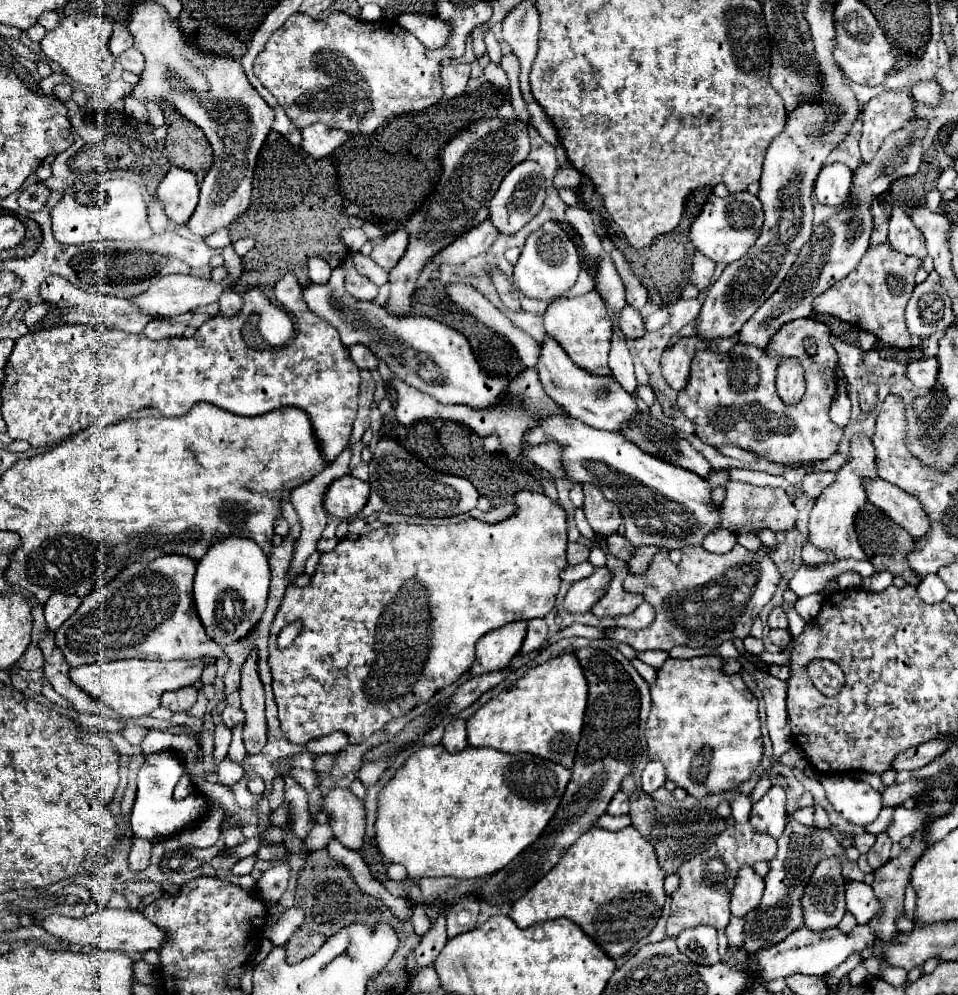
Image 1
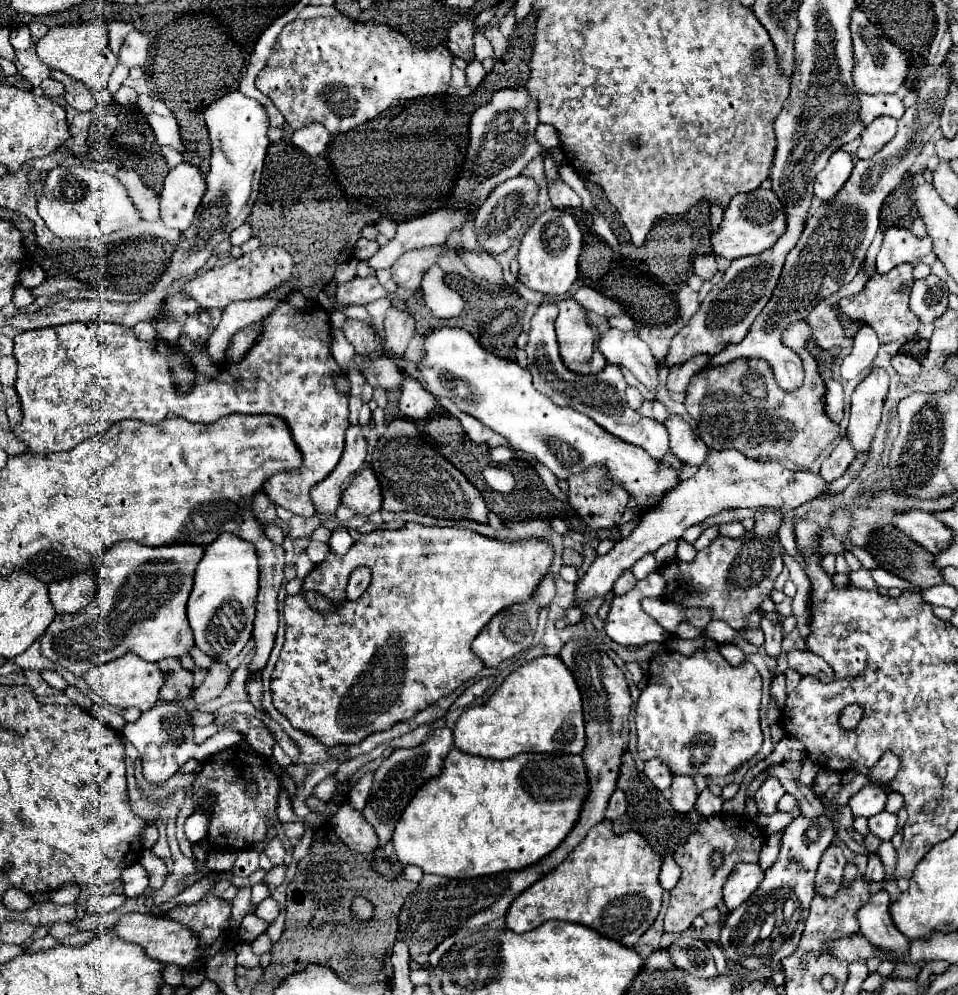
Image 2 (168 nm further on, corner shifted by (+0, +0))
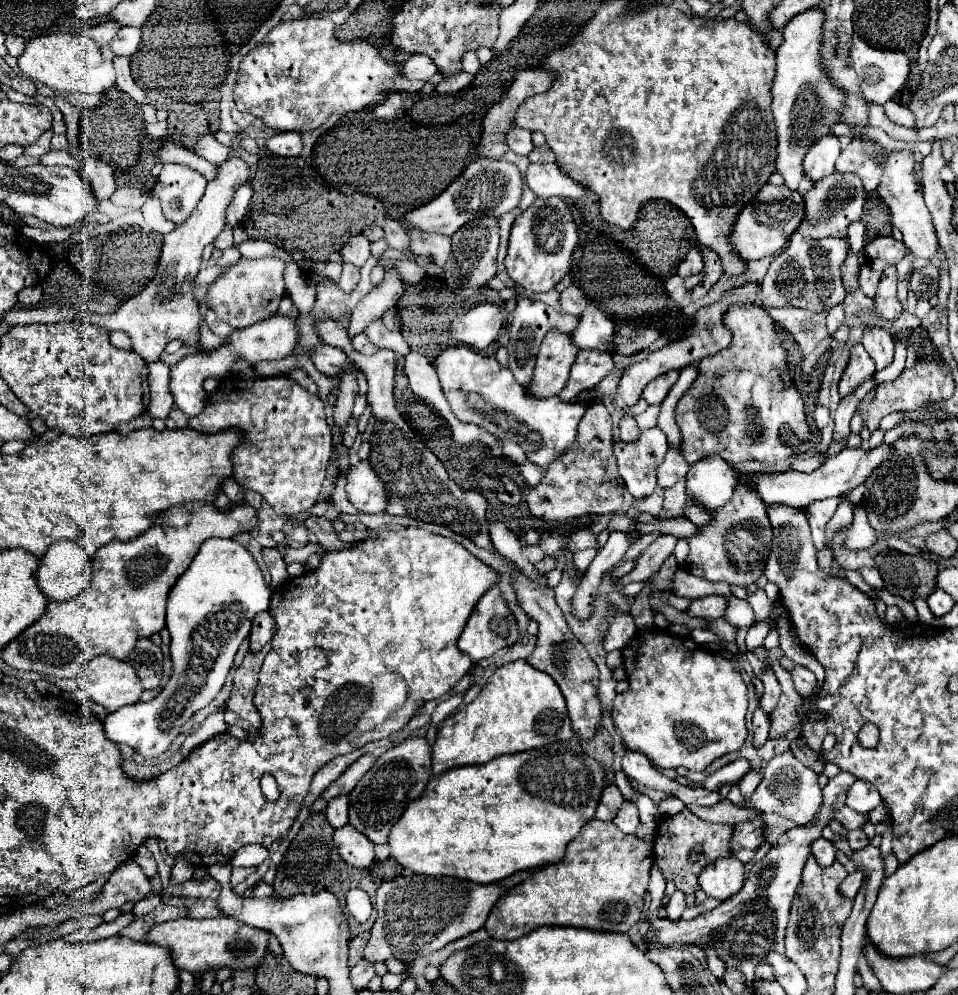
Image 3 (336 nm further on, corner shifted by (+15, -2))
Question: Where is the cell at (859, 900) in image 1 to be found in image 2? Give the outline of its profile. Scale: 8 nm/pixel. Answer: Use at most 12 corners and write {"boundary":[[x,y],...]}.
{"boundary":[[886,890],[858,910],[860,932],[878,948],[908,950],[908,938],[894,926]]}

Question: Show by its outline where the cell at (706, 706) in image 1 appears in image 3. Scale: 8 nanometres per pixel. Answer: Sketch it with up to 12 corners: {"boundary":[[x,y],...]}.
{"boundary":[[637,630],[613,722],[659,768],[745,742],[739,662]]}

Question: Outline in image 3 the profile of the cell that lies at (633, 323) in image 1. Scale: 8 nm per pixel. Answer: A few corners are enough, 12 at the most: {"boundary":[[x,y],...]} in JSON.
{"boundary":[[575,284],[561,292],[563,312],[577,316],[587,302]]}

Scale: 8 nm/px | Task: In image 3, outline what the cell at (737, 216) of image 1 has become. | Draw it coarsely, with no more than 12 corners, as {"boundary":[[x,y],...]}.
{"boundary":[[767,184],[729,240],[745,260],[787,246],[805,216],[797,190]]}

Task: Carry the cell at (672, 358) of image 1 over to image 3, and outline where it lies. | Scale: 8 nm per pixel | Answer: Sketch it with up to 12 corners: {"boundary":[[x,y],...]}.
{"boundary":[[679,372],[653,378],[643,390],[647,404],[661,404]]}

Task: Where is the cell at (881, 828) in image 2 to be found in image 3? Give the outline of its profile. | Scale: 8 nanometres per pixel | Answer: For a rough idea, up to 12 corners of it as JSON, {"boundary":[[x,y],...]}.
{"boundary":[[849,806],[833,812],[847,830],[863,828],[867,816]]}

